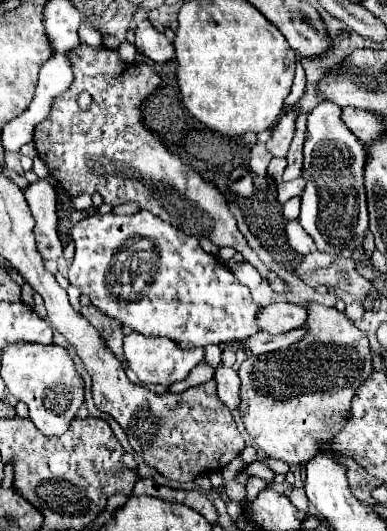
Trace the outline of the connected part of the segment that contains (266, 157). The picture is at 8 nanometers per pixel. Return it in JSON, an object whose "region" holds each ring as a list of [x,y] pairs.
{"region":[[[257,144],[253,150],[251,150],[251,162],[249,162],[249,166],[251,166],[251,170],[255,172],[255,174],[261,174],[261,176],[265,176],[267,174],[267,164],[271,162],[273,156],[268,152],[267,148],[265,148],[265,144]]]}

